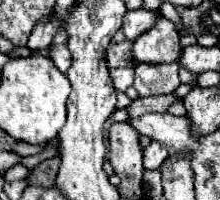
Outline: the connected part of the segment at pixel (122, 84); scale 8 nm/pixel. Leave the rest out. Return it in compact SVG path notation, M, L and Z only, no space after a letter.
M127 66L123 70L111 70L111 78L113 78L113 86L117 90L127 90L133 84L133 74L135 74L135 66Z

